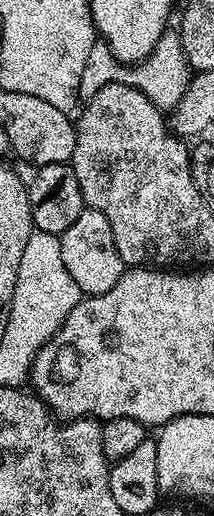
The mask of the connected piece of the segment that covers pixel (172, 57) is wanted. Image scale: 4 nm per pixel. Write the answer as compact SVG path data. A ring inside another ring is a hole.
M171 30L166 33L167 42L157 50L157 54L148 56L135 77L127 70L121 70L120 64L115 60L111 51L112 47L102 42L96 42L89 50L88 61L81 70L81 77L78 83L79 97L82 101L89 101L98 90L103 89L108 84L133 83L136 88L141 89L142 93L149 98L162 112L170 112L175 108L177 102L181 100L181 95L185 92L185 86L191 77L191 69L187 64L185 56L180 46L178 31Z

